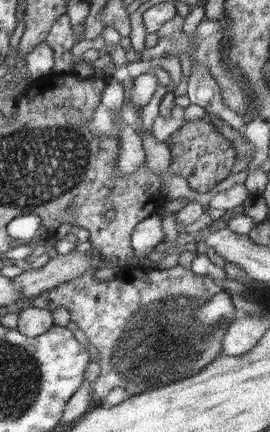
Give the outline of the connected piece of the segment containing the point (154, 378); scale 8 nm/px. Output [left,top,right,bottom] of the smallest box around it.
[31,265,239,403]

